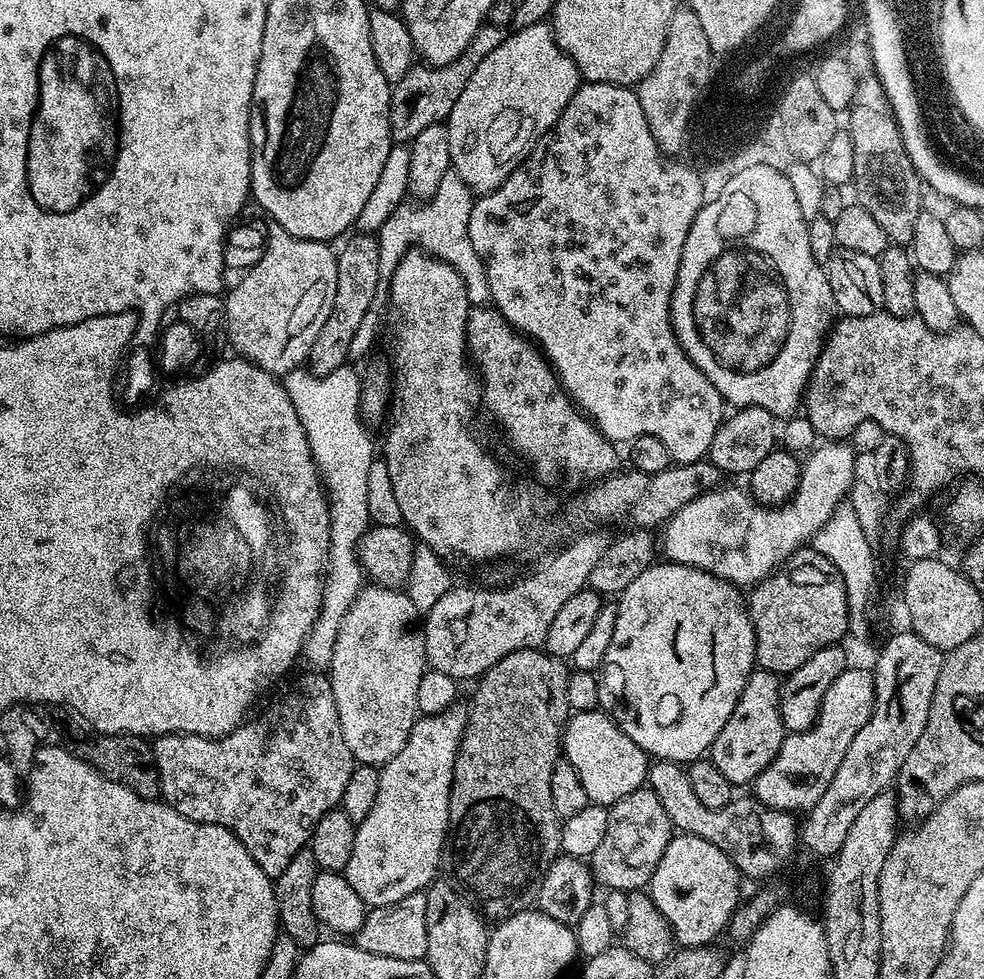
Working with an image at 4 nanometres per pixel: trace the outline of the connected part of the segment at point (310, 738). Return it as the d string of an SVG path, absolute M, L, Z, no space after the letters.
M316 670L309 673L297 682L293 692L274 701L261 716L245 719L228 736L213 738L171 732L169 736L155 737L151 745L163 803L194 822L230 829L270 878L280 876L290 858L309 847L314 826L339 805L354 769L350 746L342 738L331 679Z

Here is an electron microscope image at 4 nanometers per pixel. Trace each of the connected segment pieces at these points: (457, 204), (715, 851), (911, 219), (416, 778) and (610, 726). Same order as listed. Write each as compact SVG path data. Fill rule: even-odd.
M449 171L442 178L440 188L427 202L420 202L417 208L401 206L393 210L386 222L379 228L378 266L381 277L391 278L398 262L407 254L408 249L419 246L425 252L431 252L439 260L444 260L450 267L456 268L468 291L469 301L476 306L489 303L488 275L486 266L470 242L470 210L474 203L474 193L462 182L454 171Z
M673 835L666 854L652 875L650 895L672 927L673 941L681 948L703 948L723 933L742 903L742 873L732 859L714 842L697 836Z
M879 79L859 83L858 90L856 99L846 113L846 131L850 134L850 142L854 142L854 200L878 221L878 226L882 226L886 238L893 245L908 246L914 238L918 214L925 207L924 196L920 193L920 174L912 165L892 112L892 103Z
M452 703L444 712L421 715L406 738L406 746L402 746L402 750L398 750L398 754L394 754L394 758L387 760L379 769L377 798L365 820L356 825L354 854L350 854L350 862L342 873L350 886L354 886L354 894L358 894L369 909L385 908L402 902L402 898L410 894L424 892L437 879L436 871L439 868L441 871L448 838L448 811L456 751L468 725L467 707L460 704Z
M603 710L577 712L569 719L564 725L562 752L574 770L578 770L578 778L582 778L582 786L586 786L586 794L593 804L614 805L626 798L626 794L645 787L648 779L648 753L643 752Z

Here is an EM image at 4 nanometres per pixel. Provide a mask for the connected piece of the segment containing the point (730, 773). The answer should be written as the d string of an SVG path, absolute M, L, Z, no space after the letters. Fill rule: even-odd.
M763 670L751 672L746 686L742 686L742 694L738 698L738 706L734 706L734 714L730 714L730 718L726 718L726 726L722 726L722 730L716 736L716 741L711 746L710 758L714 762L714 766L718 766L718 770L722 770L722 774L726 774L726 778L734 786L751 785L756 776L762 774L762 770L766 770L766 766L770 766L770 762L774 762L774 758L782 746L786 729L780 713L781 683L781 677L775 672Z

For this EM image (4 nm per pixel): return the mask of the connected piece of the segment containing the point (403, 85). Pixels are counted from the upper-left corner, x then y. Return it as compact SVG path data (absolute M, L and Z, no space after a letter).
M486 22L472 39L472 44L454 62L444 66L432 67L423 62L413 63L411 70L392 85L392 97L390 98L390 130L392 139L396 142L411 142L426 130L426 126L443 124L447 121L450 110L454 110L454 102L462 95L462 90L466 90L466 82L470 82L470 74L478 70L478 62L490 54L498 46L502 46L505 29L502 30L492 22Z

